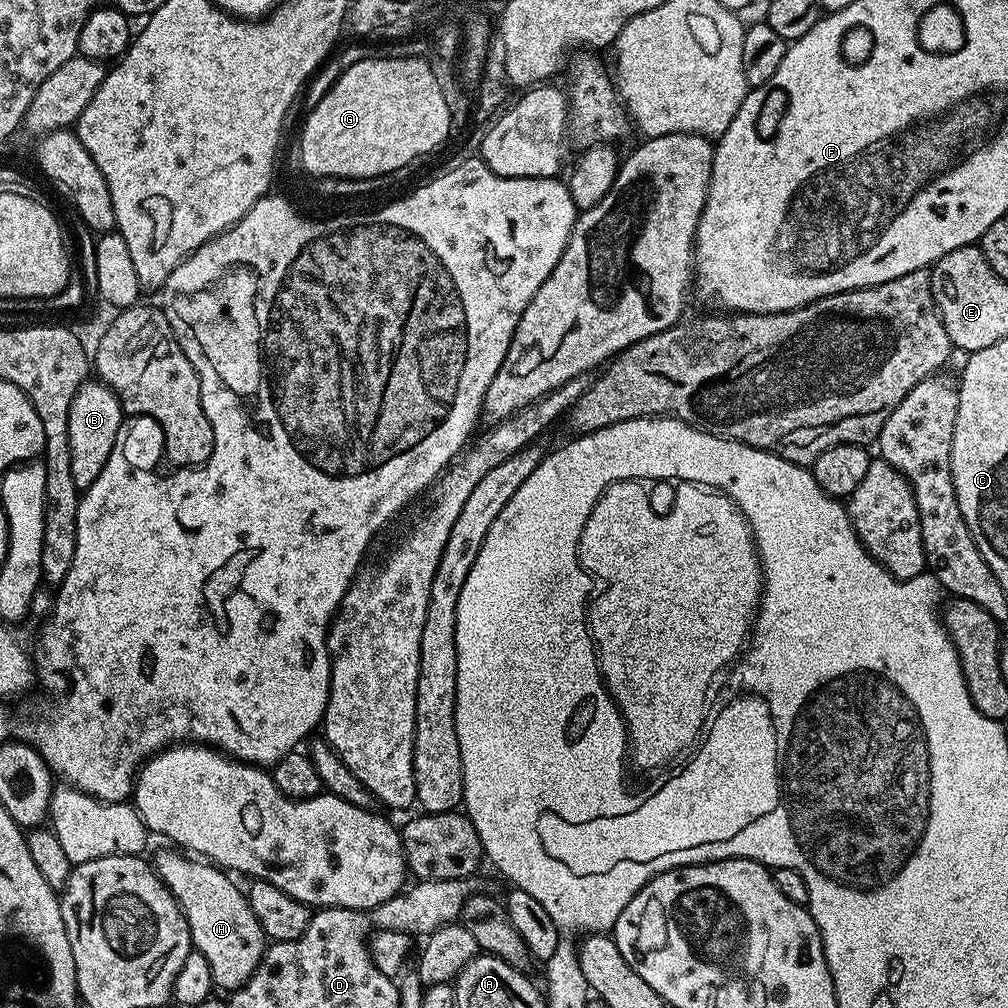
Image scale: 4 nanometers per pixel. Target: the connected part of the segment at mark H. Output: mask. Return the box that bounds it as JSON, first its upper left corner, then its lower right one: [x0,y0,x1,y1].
[154,847,266,990]

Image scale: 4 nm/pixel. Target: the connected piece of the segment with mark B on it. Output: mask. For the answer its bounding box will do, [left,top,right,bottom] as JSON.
[70,379,126,489]

